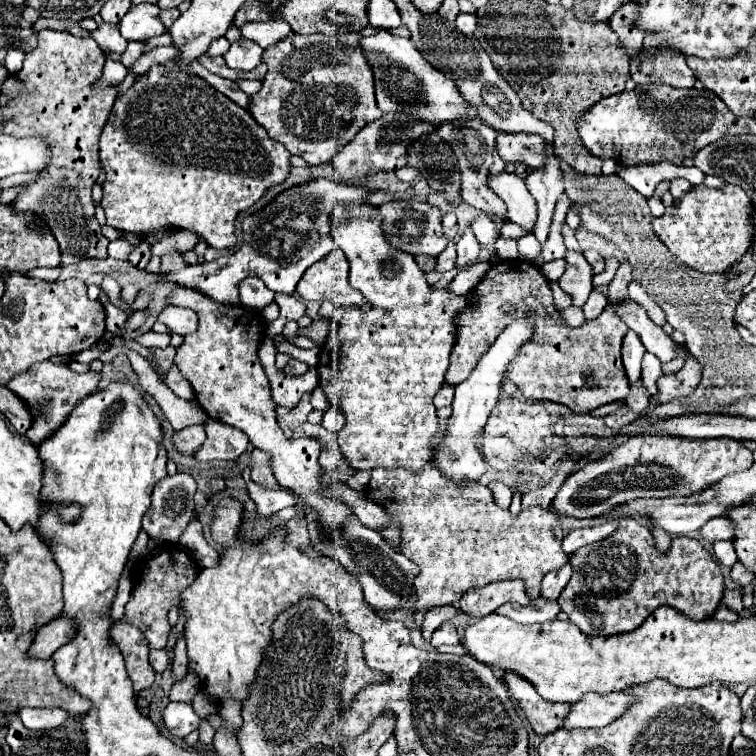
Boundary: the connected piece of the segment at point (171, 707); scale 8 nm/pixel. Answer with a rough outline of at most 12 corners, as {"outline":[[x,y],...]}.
{"outline":[[170,702],[164,724],[176,738],[198,728],[200,718],[188,702]]}

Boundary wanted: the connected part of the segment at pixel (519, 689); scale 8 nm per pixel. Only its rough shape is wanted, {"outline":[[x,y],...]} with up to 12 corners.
{"outline":[[504,672],[536,734],[560,728],[570,704],[544,702],[526,678]]}

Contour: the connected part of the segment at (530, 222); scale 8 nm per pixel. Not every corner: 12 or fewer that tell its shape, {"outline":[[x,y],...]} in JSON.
{"outline":[[502,172],[488,186],[504,200],[508,220],[534,234],[536,202],[524,180]]}

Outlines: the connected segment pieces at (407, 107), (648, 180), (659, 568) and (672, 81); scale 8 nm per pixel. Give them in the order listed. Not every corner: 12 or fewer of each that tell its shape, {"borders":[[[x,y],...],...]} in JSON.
{"borders":[[[412,40],[360,42],[382,112],[442,124],[478,116]],[[670,162],[620,166],[618,176],[642,194],[650,194],[662,180],[682,176],[700,184],[704,172],[696,166]],[[636,520],[572,554],[560,608],[590,636],[668,604],[712,618],[724,580],[678,536]],[[656,50],[630,58],[636,84],[690,88],[696,80],[684,56]]]}

